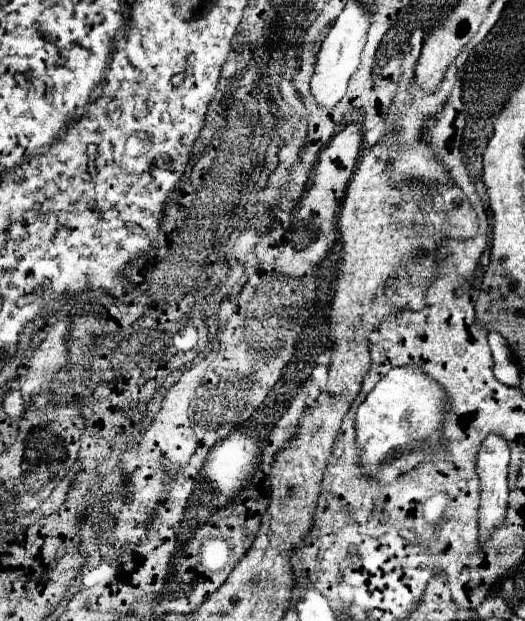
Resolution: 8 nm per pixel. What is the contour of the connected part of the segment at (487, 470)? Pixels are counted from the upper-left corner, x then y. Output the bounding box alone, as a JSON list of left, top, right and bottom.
[477,433,509,539]

